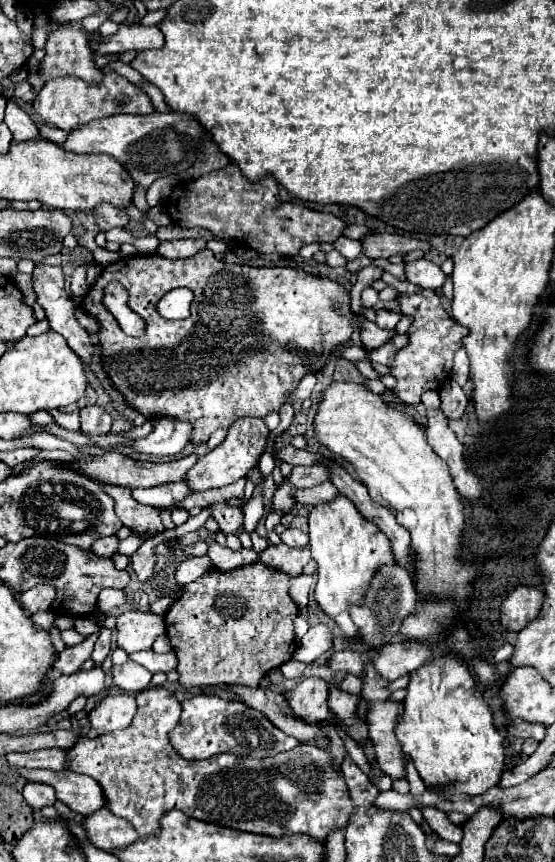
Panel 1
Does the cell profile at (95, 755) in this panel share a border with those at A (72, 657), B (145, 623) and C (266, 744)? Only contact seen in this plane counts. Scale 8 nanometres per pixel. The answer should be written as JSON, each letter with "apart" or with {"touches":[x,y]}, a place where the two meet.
{"A":"apart","B":"apart","C":{"touches":[218,753]}}

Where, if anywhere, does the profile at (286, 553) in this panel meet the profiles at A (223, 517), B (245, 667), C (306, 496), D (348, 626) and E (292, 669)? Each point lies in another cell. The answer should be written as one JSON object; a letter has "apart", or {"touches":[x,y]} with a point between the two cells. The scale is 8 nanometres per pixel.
{"A":"apart","B":{"touches":[274,567]},"C":"apart","D":{"touches":[310,552]},"E":"apart"}

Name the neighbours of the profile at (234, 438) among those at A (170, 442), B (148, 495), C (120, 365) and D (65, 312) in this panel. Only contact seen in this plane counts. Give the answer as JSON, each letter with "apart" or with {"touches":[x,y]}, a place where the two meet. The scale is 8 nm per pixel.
{"A":"apart","B":{"touches":[187,486]},"C":{"touches":[243,417]},"D":"apart"}

